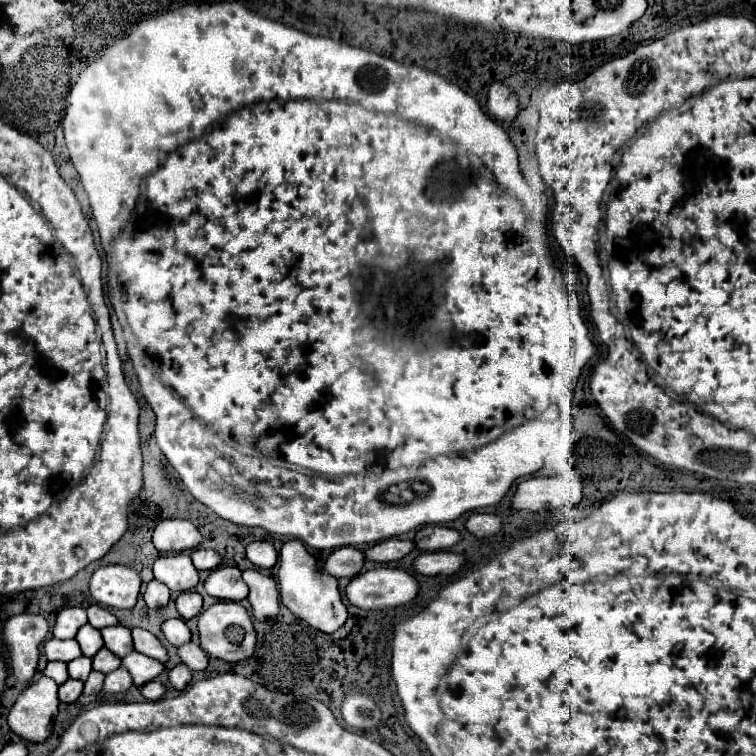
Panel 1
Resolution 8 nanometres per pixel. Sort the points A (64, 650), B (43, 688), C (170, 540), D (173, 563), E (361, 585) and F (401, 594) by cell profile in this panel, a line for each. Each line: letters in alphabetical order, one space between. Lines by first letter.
A
B
C
D
E F

